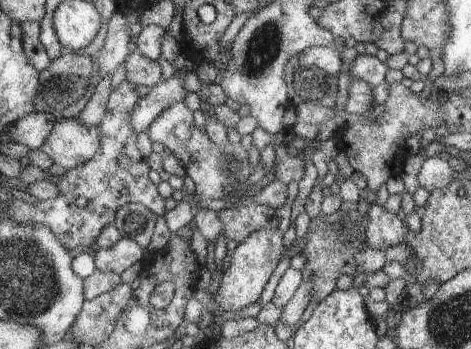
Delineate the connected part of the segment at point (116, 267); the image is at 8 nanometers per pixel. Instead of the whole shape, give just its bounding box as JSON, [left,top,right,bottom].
[95,239,144,274]

